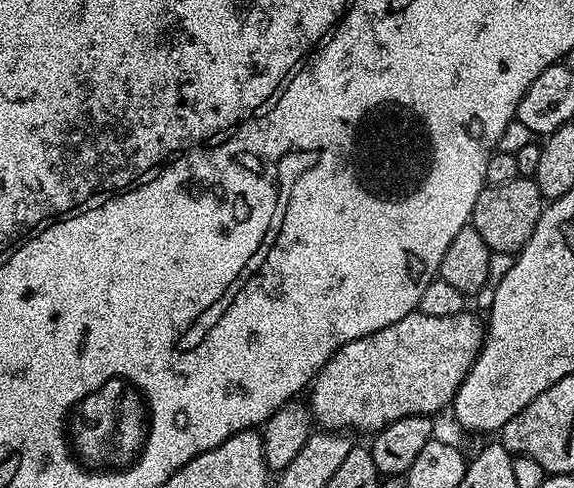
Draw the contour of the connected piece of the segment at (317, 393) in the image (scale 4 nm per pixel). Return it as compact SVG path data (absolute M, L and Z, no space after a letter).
M418 312L381 328L364 338L345 344L319 369L310 387L309 405L316 423L327 432L355 430L384 430L405 416L426 414L435 416L438 410L452 405L467 373L473 368L485 341L485 326L470 312L457 316L425 316Z

